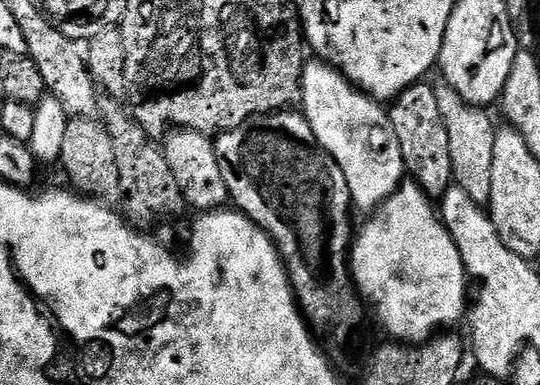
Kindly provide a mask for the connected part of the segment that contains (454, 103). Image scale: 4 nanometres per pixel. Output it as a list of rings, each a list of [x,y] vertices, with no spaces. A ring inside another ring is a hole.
[[[441,82],[435,87],[435,98],[439,98],[439,114],[443,117],[443,126],[447,126],[447,143],[451,146],[451,166],[453,167],[453,184],[456,187],[467,190],[476,204],[488,205],[491,198],[491,161],[495,158],[495,138],[498,125],[493,125],[493,120],[488,116],[484,107],[476,104],[468,104],[450,84]]]

